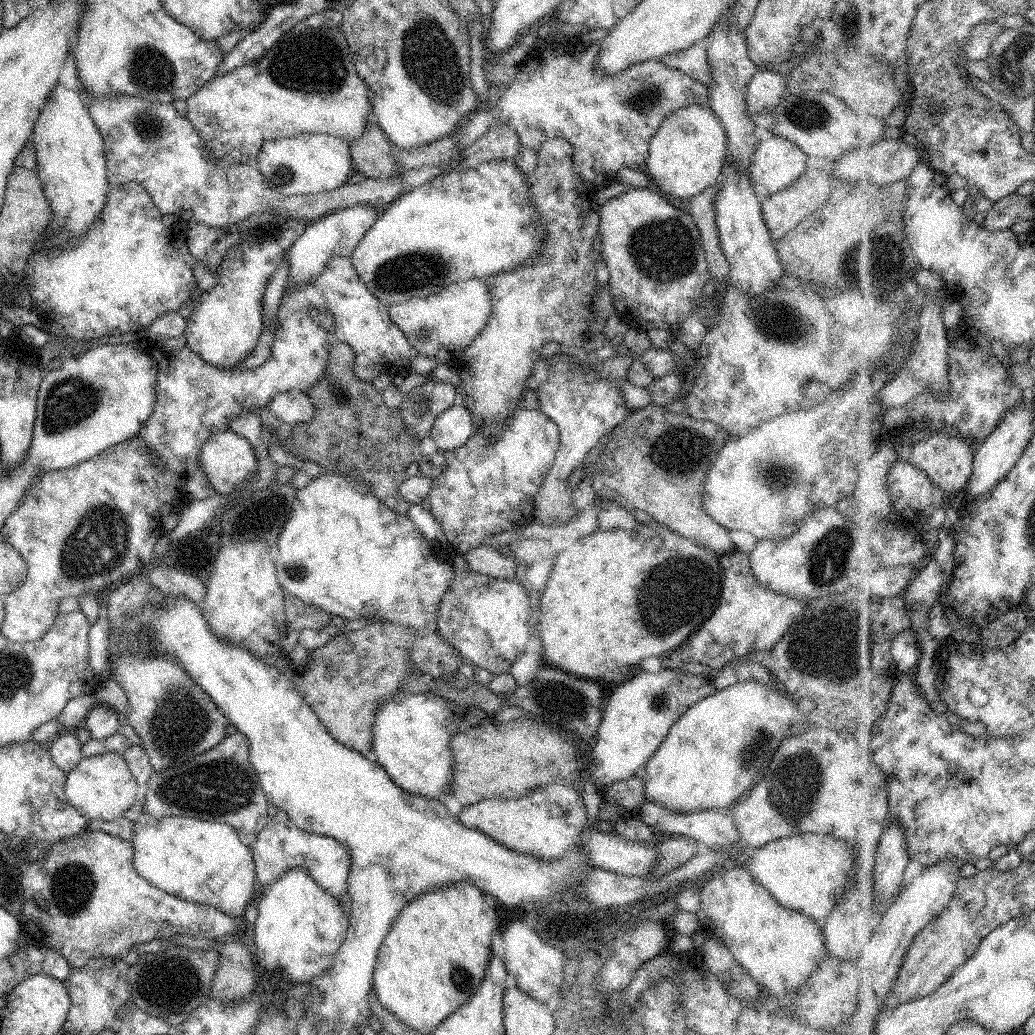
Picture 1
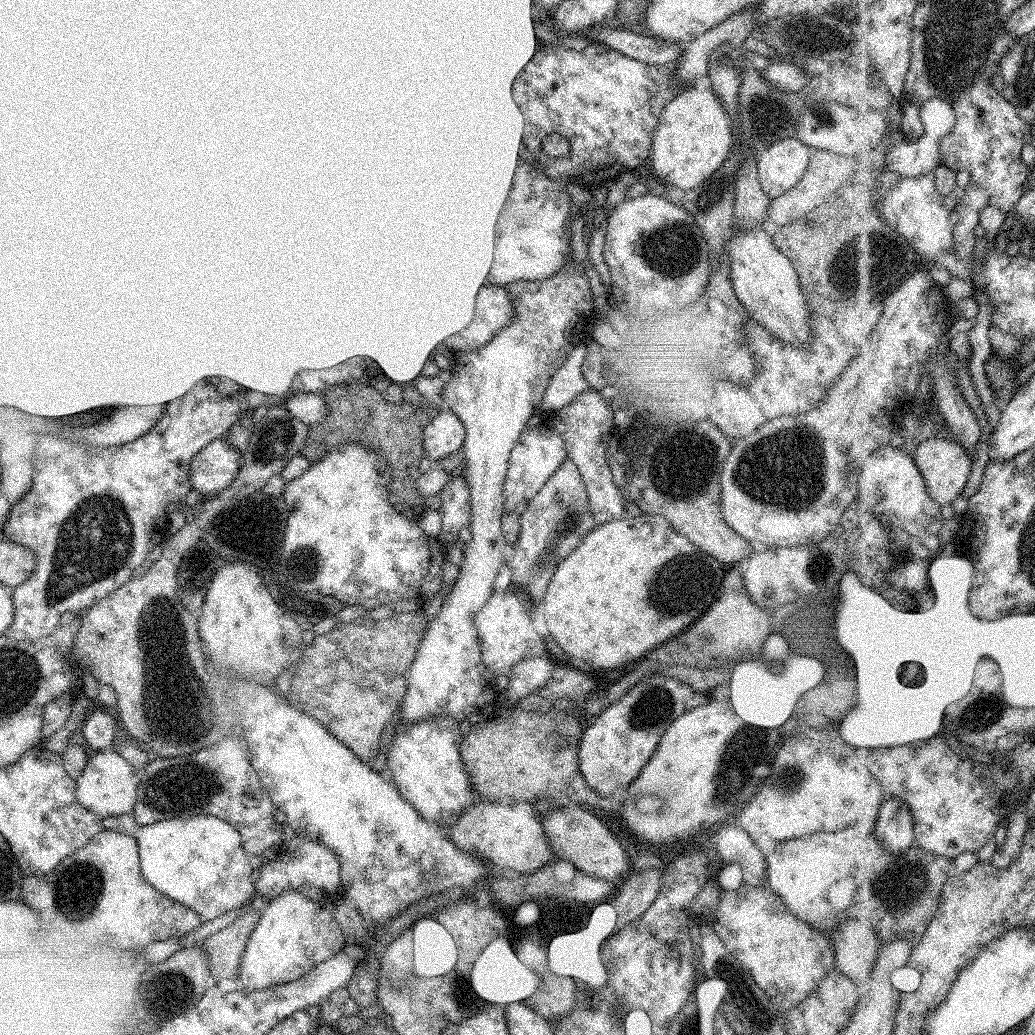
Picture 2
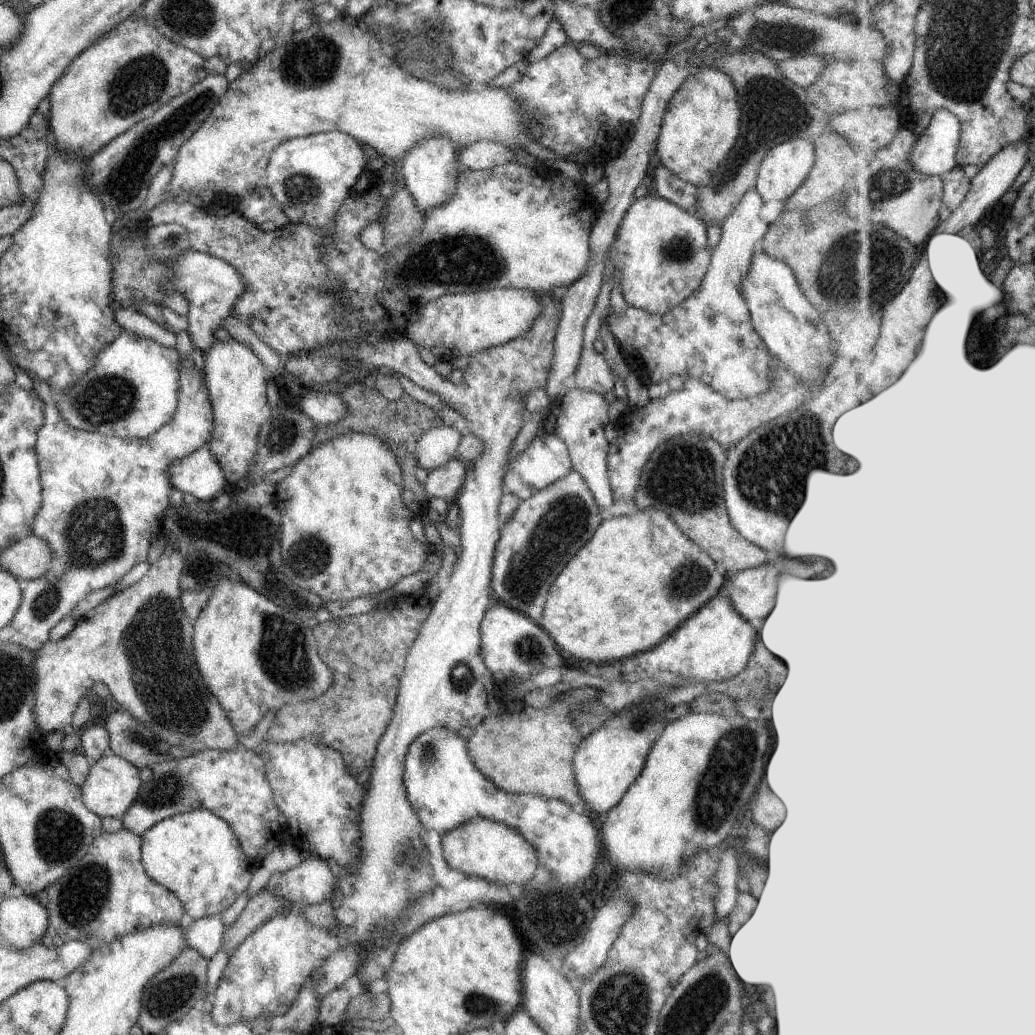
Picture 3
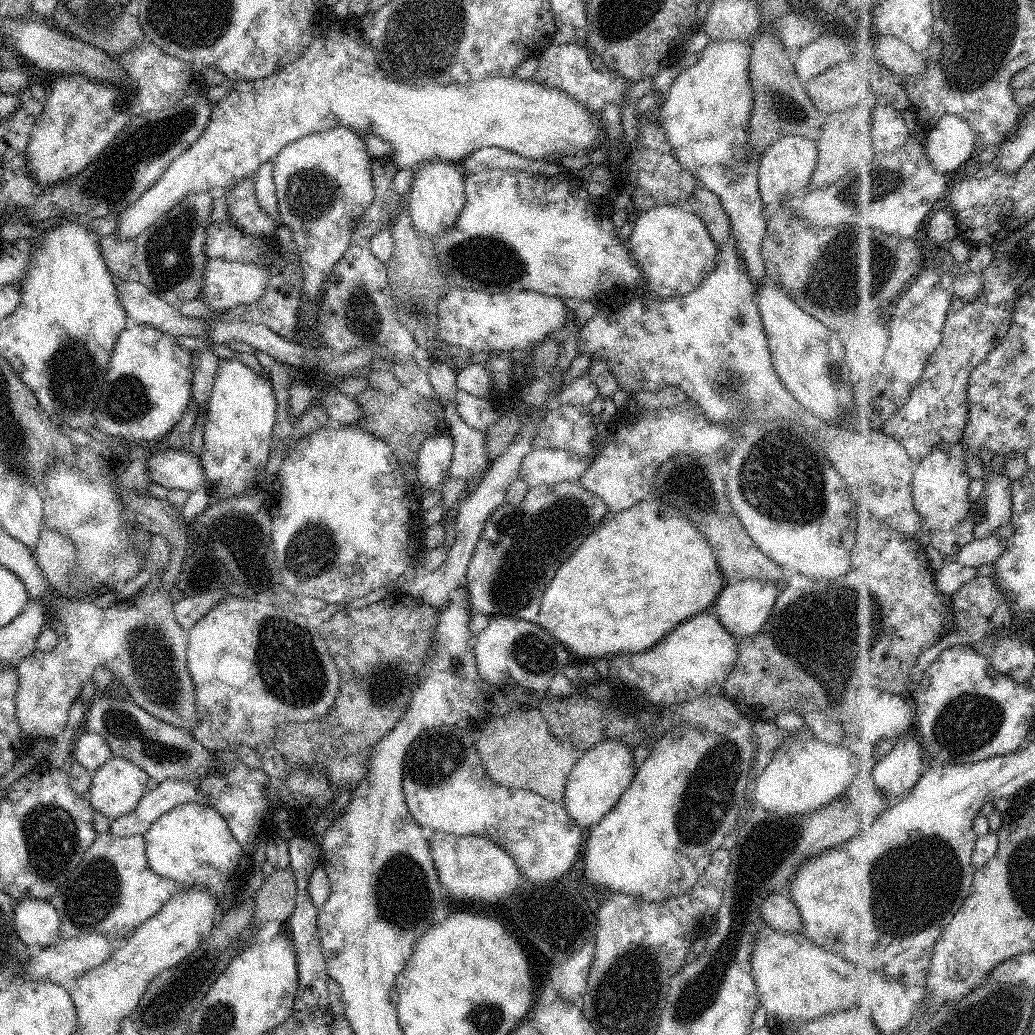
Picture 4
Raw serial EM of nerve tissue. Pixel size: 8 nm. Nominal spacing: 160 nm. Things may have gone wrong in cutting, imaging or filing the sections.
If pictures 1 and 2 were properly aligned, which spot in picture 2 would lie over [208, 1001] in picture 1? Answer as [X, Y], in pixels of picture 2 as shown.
[208, 1001]

